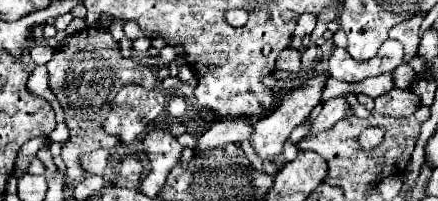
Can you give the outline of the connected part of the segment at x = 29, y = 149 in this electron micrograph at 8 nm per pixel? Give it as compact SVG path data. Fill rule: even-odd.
M33 137L33 139L29 139L23 147L21 147L21 151L19 151L19 155L21 157L33 157L33 155L37 155L37 151L41 149L41 145L49 145L49 137Z

